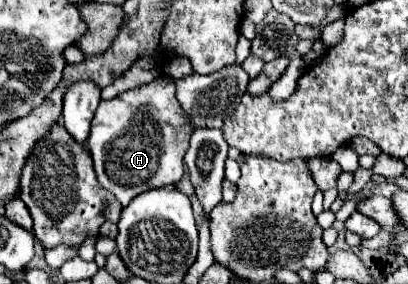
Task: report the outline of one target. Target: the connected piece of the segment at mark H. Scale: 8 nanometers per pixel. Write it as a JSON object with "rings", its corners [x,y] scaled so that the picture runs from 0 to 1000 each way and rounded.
{"rings":[[[390,271],[282,349],[248,356],[213,489],[248,658],[267,665],[306,729],[341,680],[429,651],[449,623],[449,553],[463,525],[468,468],[473,440],[444,398],[424,285],[395,285]]]}

